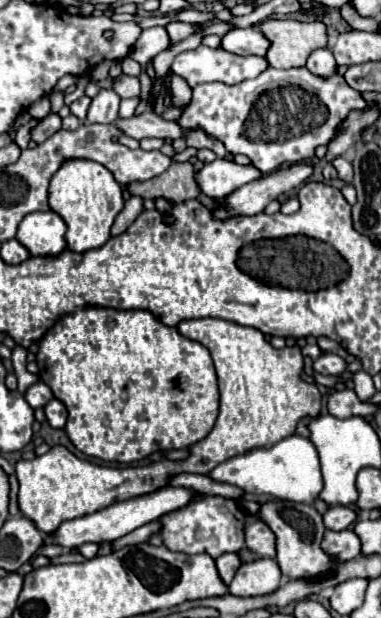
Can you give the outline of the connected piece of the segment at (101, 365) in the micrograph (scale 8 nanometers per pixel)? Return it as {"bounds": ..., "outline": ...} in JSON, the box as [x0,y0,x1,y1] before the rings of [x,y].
{"bounds":[38,306,218,464],"outline":[[[88,306],[58,318],[38,342],[38,376],[68,410],[66,434],[72,444],[94,458],[130,464],[156,450],[190,448],[206,438],[218,416],[218,378],[208,348],[164,326],[148,310]]]}

